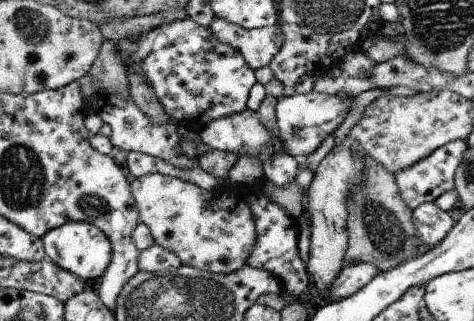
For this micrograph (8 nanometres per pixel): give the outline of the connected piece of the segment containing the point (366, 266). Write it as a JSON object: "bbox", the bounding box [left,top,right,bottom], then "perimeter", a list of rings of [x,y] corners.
{"bbox":[329,263,381,300],"perimeter":[[[351,263],[344,266],[339,277],[331,283],[329,295],[334,300],[341,300],[363,289],[371,279],[375,279],[381,271],[371,263]]]}

